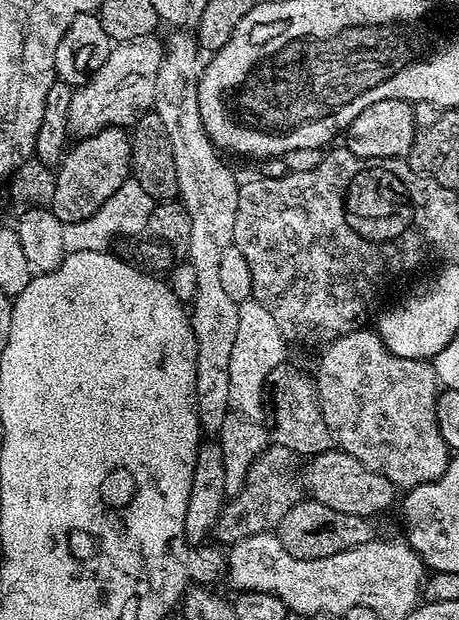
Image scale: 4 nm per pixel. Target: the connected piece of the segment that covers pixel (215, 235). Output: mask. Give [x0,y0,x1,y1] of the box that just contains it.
[153,28,240,435]

